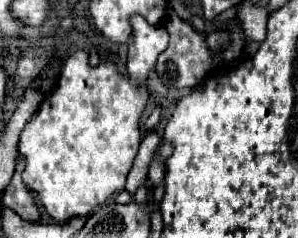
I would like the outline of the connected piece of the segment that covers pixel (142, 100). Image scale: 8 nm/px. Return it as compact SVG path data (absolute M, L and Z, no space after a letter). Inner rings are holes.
M133 16L130 23L133 30L128 45L127 76L119 74L117 66L91 66L89 54L85 50L73 52L61 68L57 88L43 100L43 104L39 106L39 114L33 114L33 118L27 122L27 130L23 130L21 134L19 152L27 160L27 166L23 170L23 182L29 190L37 194L47 214L57 222L89 216L95 206L105 204L109 198L125 190L125 180L141 142L141 116L149 102L149 92L145 84L149 72L157 64L157 56L165 50L169 42L167 30L163 26L151 26L143 16Z

